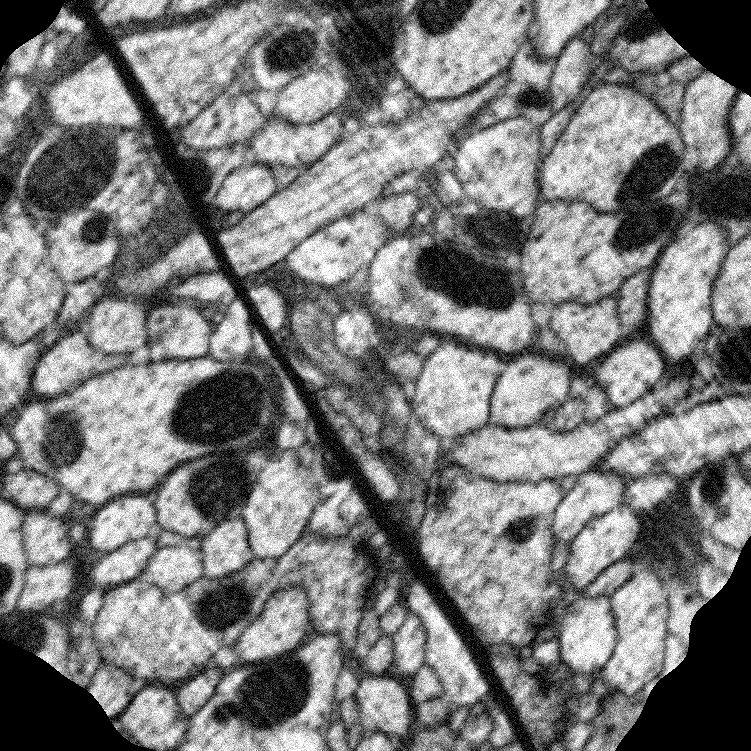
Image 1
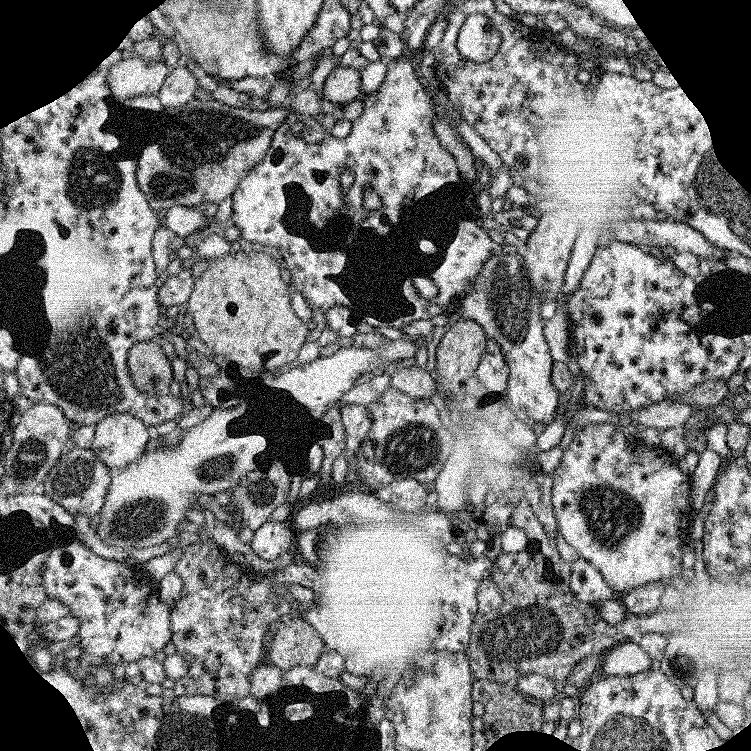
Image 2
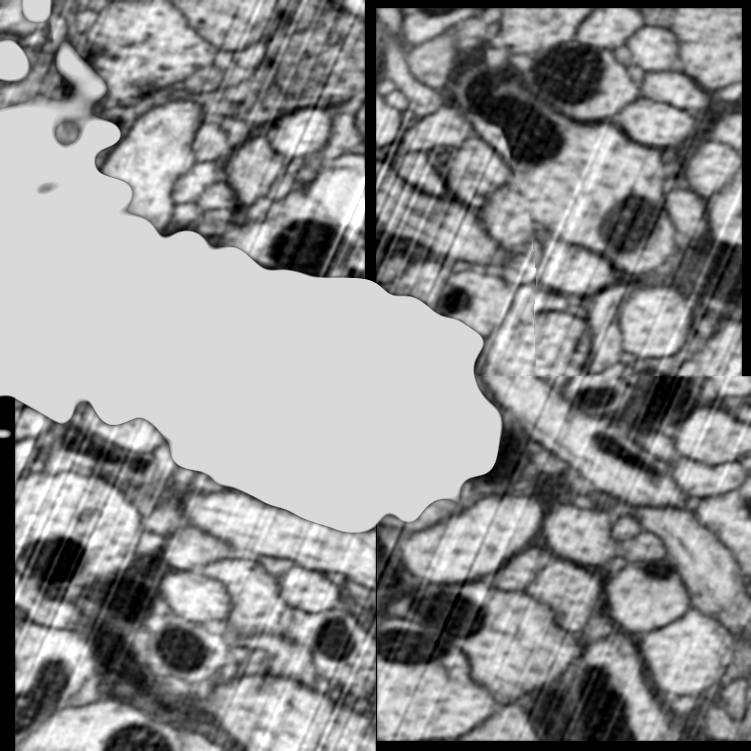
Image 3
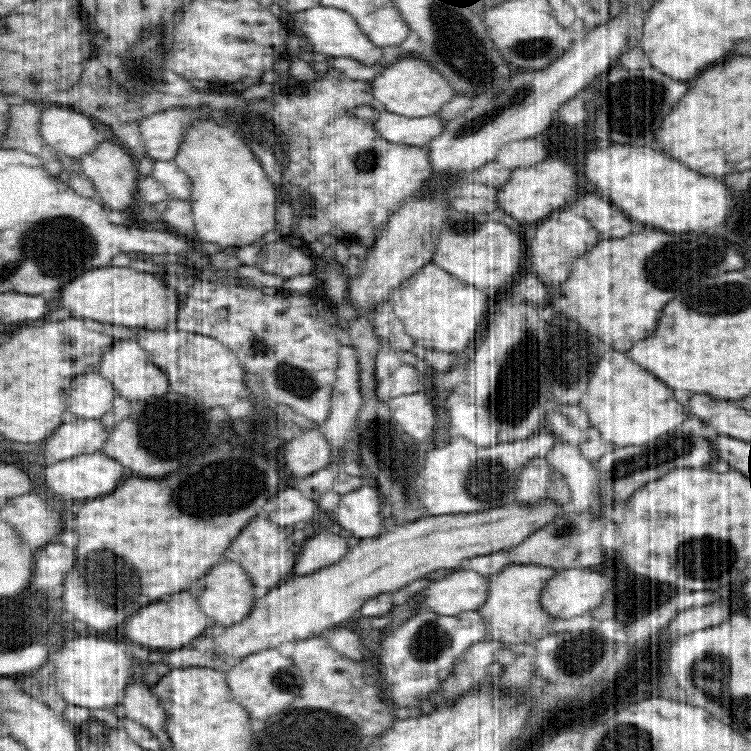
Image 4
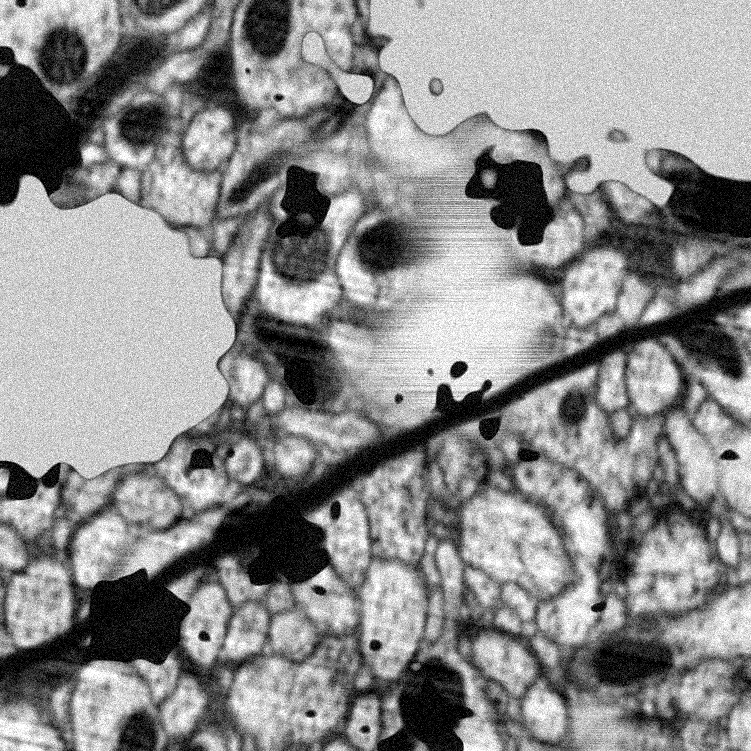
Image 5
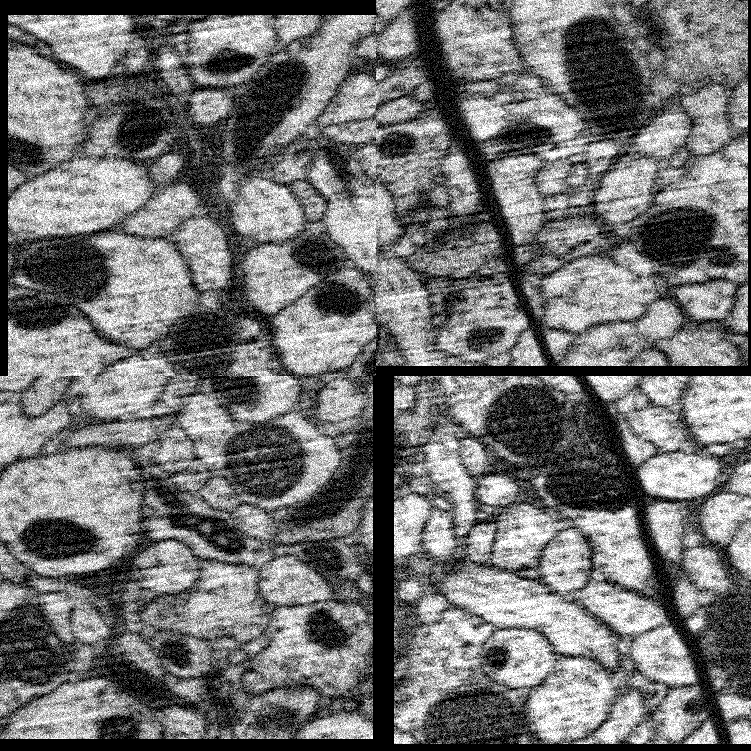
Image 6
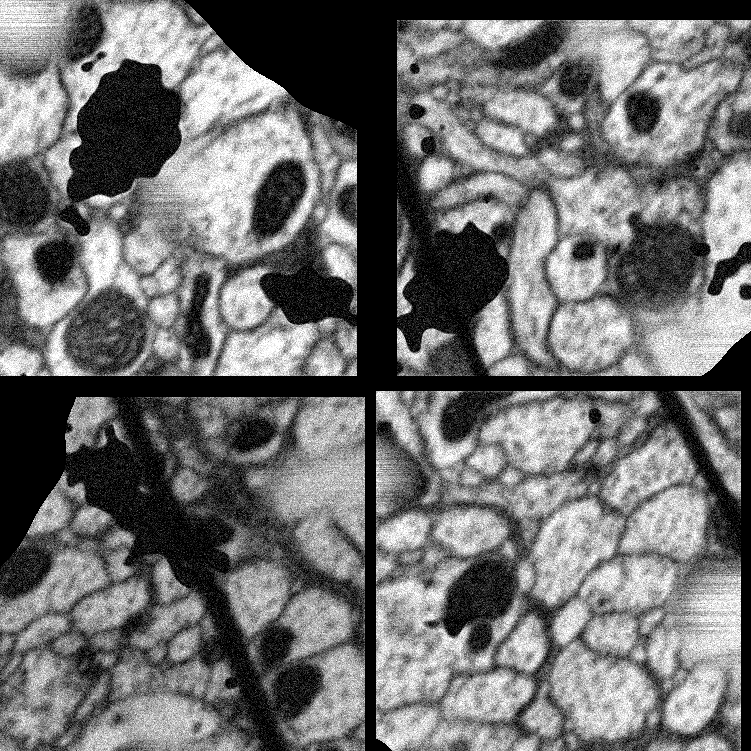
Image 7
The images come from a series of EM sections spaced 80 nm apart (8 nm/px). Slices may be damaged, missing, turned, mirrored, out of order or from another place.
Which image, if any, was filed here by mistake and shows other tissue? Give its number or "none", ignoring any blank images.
2

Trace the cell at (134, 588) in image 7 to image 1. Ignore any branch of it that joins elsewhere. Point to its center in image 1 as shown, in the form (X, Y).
(588, 634)

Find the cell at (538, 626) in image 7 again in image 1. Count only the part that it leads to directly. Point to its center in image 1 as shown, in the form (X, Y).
(196, 692)

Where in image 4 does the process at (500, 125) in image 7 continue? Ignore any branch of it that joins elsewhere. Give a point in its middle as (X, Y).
(326, 548)

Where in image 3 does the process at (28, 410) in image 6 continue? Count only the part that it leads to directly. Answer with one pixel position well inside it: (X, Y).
(27, 422)

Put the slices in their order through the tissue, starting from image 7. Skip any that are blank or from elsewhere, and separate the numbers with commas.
7, 6, 5, 4, 3, 1

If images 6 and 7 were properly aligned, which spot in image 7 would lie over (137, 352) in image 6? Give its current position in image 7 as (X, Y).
(63, 145)

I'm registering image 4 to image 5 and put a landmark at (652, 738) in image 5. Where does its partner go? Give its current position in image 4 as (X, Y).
(72, 26)

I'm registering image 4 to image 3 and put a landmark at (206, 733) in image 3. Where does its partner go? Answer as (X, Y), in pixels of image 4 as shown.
(557, 734)

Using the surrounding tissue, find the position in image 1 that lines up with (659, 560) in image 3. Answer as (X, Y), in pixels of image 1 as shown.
(547, 421)

